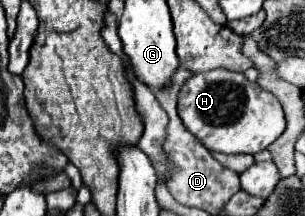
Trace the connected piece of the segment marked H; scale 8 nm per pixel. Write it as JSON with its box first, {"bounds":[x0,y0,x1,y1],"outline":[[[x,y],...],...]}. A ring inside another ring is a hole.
{"bounds":[178,69,286,153],"outline":[[[228,69],[192,75],[178,93],[178,115],[196,139],[216,153],[258,153],[276,141],[286,127],[280,101],[242,73]]]}

